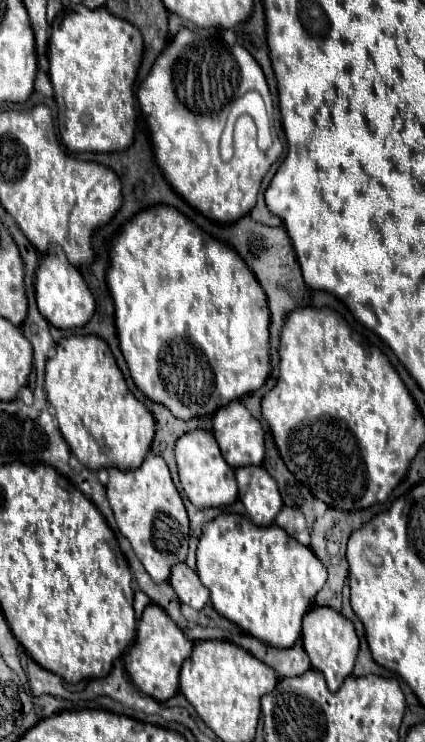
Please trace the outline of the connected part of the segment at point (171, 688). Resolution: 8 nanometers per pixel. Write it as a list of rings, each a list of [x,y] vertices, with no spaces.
[[[147,605],[143,611],[143,617],[137,627],[135,643],[131,645],[131,651],[125,653],[125,669],[131,677],[131,681],[137,685],[141,693],[155,701],[167,701],[177,693],[179,687],[179,669],[181,663],[191,655],[193,643],[183,635],[183,631],[159,609],[159,605]]]

